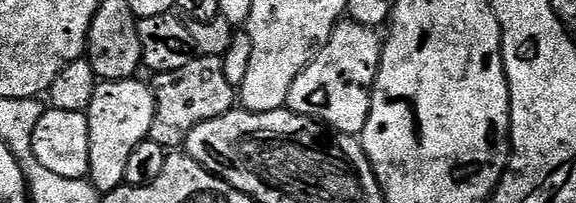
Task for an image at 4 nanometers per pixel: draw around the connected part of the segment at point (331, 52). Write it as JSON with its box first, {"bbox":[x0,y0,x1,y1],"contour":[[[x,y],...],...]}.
{"bbox":[288,19,382,136],"contour":[[[342,19],[327,46],[323,46],[291,86],[288,107],[301,116],[310,116],[335,132],[357,136],[365,128],[373,97],[373,83],[381,65],[382,37],[374,29]]]}

